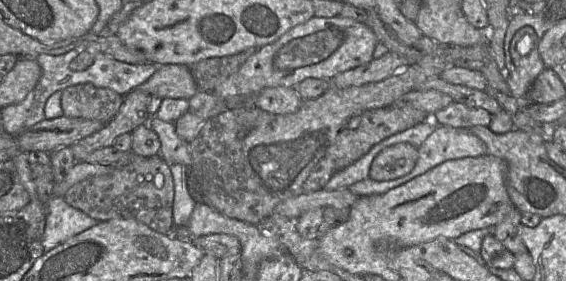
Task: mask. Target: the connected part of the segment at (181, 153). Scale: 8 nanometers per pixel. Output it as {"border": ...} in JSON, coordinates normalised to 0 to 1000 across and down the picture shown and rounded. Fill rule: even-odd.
{"border":[[[269,416],[265,452],[284,505],[281,555],[300,591],[320,584],[334,601],[337,587],[334,512],[316,488],[309,441]]]}

